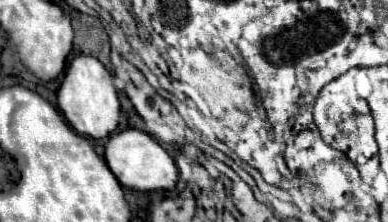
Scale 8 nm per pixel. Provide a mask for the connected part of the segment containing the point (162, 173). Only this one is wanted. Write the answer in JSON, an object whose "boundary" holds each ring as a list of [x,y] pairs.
{"boundary":[[[128,128],[124,132],[112,134],[106,142],[104,152],[108,168],[114,172],[118,182],[126,188],[134,188],[140,192],[152,192],[152,190],[174,190],[178,182],[178,168],[172,160],[172,156],[146,132]]]}

